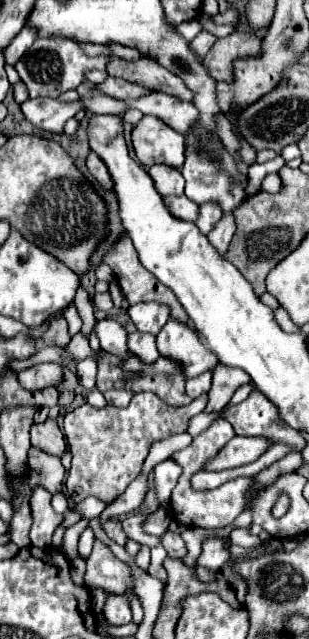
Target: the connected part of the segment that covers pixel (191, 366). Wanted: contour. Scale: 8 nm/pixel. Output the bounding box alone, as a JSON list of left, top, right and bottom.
[156,319,218,379]

